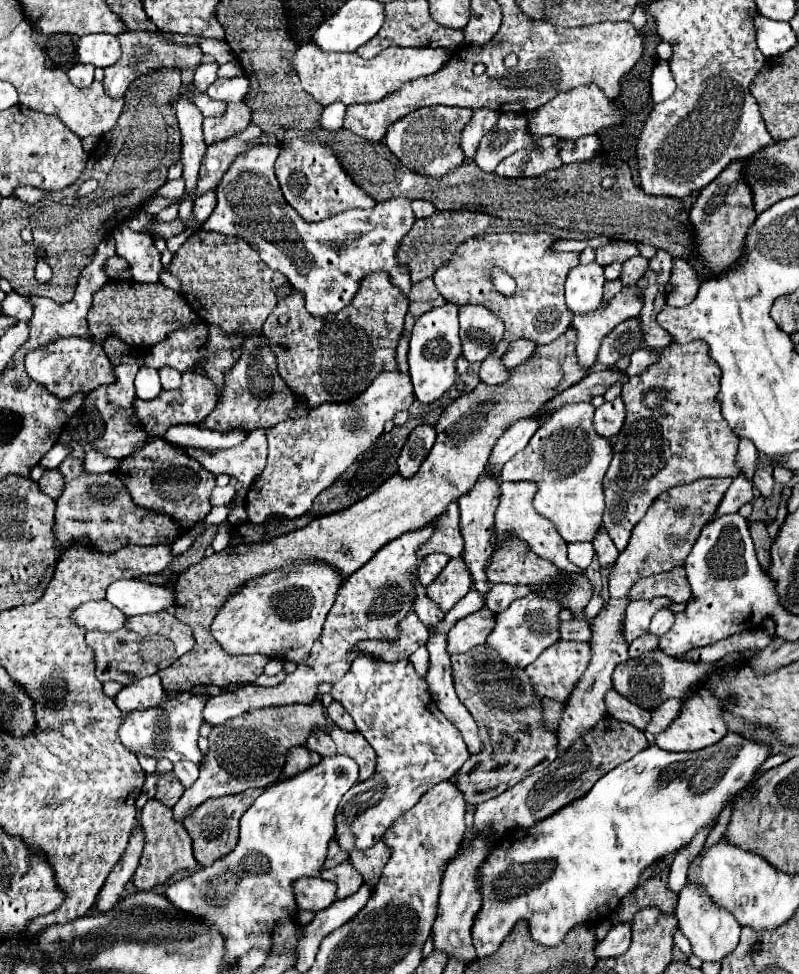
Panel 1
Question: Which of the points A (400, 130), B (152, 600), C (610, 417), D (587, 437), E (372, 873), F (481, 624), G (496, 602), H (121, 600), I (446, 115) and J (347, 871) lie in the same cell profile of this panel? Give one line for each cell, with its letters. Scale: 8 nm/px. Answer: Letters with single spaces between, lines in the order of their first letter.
A I
B H
C
D
E
F
G
J

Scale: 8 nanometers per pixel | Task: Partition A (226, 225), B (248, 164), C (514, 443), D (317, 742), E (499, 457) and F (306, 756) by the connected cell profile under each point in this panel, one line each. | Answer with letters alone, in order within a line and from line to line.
A B
C E
D
F

